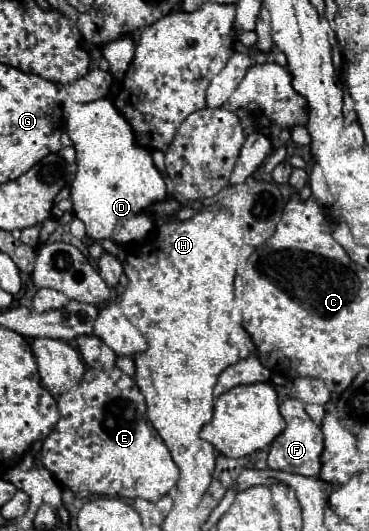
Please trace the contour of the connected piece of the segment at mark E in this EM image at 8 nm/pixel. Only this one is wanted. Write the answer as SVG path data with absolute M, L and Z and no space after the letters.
M86 368L82 380L74 390L58 396L60 420L48 434L42 446L42 464L48 468L60 486L78 492L76 496L118 496L118 498L144 498L154 502L176 486L180 470L170 458L170 452L162 438L150 428L146 414L146 400L136 386L134 378L120 368L96 370Z

